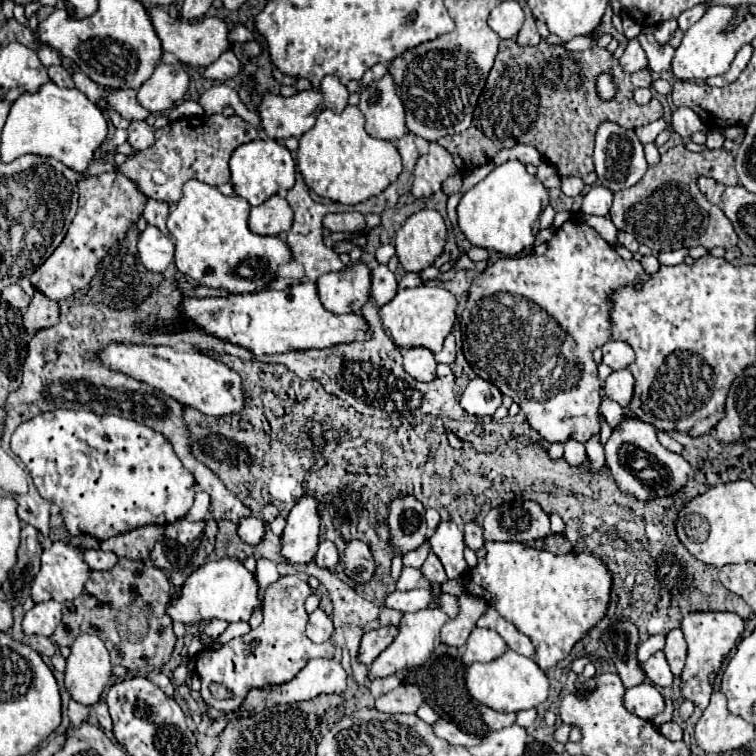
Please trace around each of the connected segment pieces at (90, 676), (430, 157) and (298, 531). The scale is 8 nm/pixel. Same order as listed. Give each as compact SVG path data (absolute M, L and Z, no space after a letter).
M81 633L71 645L65 667L65 687L81 705L93 705L101 699L105 685L111 681L109 651L93 633Z
M431 143L429 153L419 157L415 171L413 171L413 185L411 193L415 197L431 197L433 193L441 191L441 185L451 175L457 175L457 167L453 163L453 157L447 149L443 149L437 143Z
M305 495L291 509L281 535L281 555L291 565L307 565L313 561L319 543L319 515L313 495Z

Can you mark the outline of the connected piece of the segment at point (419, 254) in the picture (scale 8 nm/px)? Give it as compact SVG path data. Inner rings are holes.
M435 209L413 213L395 235L395 249L407 273L421 273L443 253L447 227Z

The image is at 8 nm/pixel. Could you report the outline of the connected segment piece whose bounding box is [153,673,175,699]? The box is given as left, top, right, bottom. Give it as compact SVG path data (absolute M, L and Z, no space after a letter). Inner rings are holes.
M163 673L153 675L153 683L157 687L161 687L161 691L165 691L165 695L169 695L171 699L175 699L175 687L173 687L173 683L171 683L171 679L167 675L163 675Z

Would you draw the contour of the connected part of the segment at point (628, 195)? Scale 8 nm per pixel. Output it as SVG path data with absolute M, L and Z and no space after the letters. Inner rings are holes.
M677 145L661 155L661 161L647 169L643 179L625 191L617 191L613 195L611 221L619 231L629 231L641 245L653 249L653 253L673 251L681 247L697 247L703 245L707 249L713 247L733 247L737 245L737 233L733 231L733 223L725 219L725 213L705 199L705 193L697 187L697 179L705 175L721 185L737 185L737 173L733 155L725 149L691 153L683 145Z

